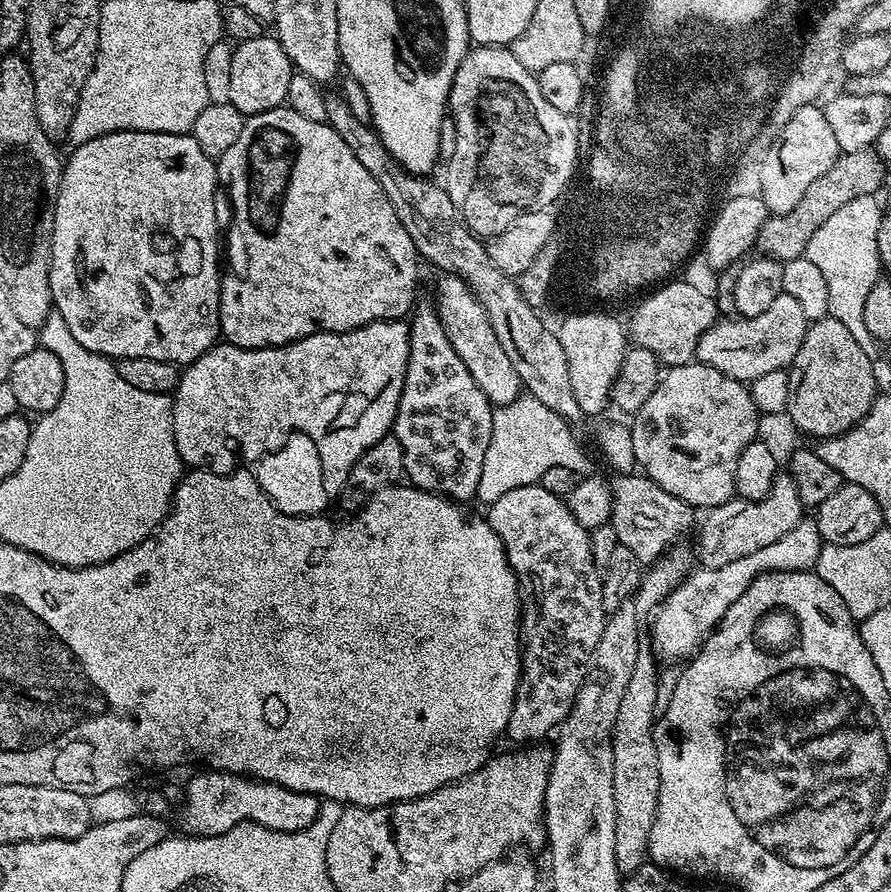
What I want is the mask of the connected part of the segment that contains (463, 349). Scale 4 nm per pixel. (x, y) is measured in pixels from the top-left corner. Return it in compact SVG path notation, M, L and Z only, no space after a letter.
M447 274L440 278L436 284L434 307L454 350L462 358L462 362L466 362L466 368L478 382L482 394L486 394L489 404L499 406L514 402L522 395L518 370L514 370L510 358L506 358L506 350L502 350L502 342L498 342L498 334L494 334L494 326L490 326L486 310L470 291L465 280Z

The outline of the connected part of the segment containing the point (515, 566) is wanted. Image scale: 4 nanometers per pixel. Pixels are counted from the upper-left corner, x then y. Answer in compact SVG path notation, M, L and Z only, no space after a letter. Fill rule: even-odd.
M540 483L518 486L517 489L509 490L503 494L497 501L489 503L486 510L486 519L488 525L494 530L494 534L498 534L498 538L502 542L502 546L506 550L506 558L508 565L512 567L512 572L516 576L516 581L520 587L520 611L522 613L522 635L520 638L520 647L522 655L520 658L520 681L516 687L516 697L514 698L514 710L510 710L510 722L508 723L507 739L517 740L515 743L520 746L528 746L533 742L540 742L543 736L548 736L557 731L564 719L570 714L572 703L576 701L578 690L582 686L582 682L588 673L588 667L592 665L592 655L598 646L598 638L602 638L602 630L604 629L604 621L606 613L602 606L602 579L601 569L596 567L594 558L592 557L592 547L590 546L589 529L583 528L578 522L578 518L574 518L574 514L568 509L567 503L561 497L550 494L550 490L546 490Z

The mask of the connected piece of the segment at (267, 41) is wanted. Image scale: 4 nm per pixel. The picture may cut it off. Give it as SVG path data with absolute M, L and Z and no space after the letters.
M261 34L258 38L239 41L232 49L228 102L236 106L246 118L281 107L286 101L286 89L290 87L293 71L292 59L275 35Z

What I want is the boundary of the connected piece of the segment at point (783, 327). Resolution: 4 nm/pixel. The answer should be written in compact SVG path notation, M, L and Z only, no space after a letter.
M785 292L774 298L774 303L763 314L731 319L717 319L706 334L702 334L695 359L724 376L745 382L762 378L762 374L770 374L770 370L787 369L798 354L810 323L798 301Z

